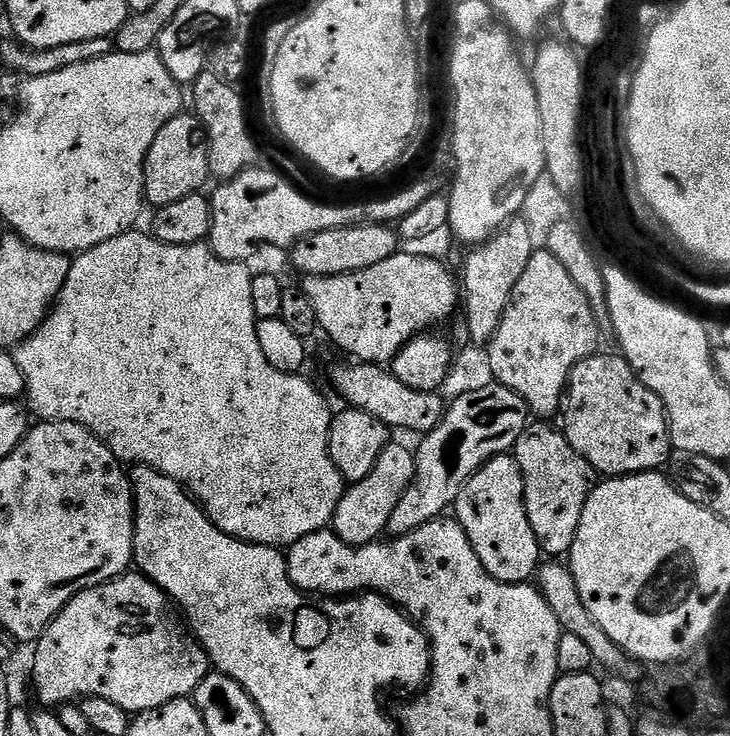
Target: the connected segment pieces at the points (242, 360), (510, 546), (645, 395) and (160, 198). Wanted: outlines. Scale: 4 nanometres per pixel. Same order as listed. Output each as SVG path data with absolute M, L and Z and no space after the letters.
M140 230L124 232L118 238L110 238L110 242L102 242L102 246L94 246L79 253L72 260L70 274L47 320L27 340L15 345L14 355L18 370L22 370L24 375L27 399L32 399L31 411L36 411L41 421L69 420L81 424L93 432L125 465L153 468L179 482L207 512L208 517L235 540L283 549L310 534L325 531L331 525L332 516L338 510L338 502L344 497L346 481L334 466L328 449L333 409L328 409L323 394L310 381L303 380L303 375L291 376L282 370L274 370L274 366L266 362L262 346L258 346L257 318L254 302L250 299L254 272L248 267L247 263L238 260L223 260L204 242L190 246L170 246L151 235L143 236Z
M511 455L488 460L464 483L454 505L454 516L466 530L470 546L482 566L498 582L523 584L535 577L542 553L526 514L524 479Z
M615 355L587 356L572 369L566 389L566 407L562 412L564 437L568 439L570 446L574 446L574 450L578 450L578 454L582 454L582 458L586 458L586 462L590 462L590 466L595 468L597 473L608 478L633 476L636 472L654 472L663 469L674 452L672 439L668 433L668 415L664 413L658 394L651 392L637 378L635 370L623 355Z
M181 114L170 118L162 130L158 130L158 138L154 138L154 146L146 154L144 163L144 199L149 205L159 206L178 202L178 198L186 198L190 194L200 192L203 184L210 180L208 171L208 131L204 128L200 117L195 114Z

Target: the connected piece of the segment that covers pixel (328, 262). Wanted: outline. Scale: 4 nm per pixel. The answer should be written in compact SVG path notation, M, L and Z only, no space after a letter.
M363 224L310 234L291 249L290 255L293 266L304 272L305 277L341 276L378 266L378 262L386 262L386 258L395 256L397 251L398 232L395 227L386 224Z

